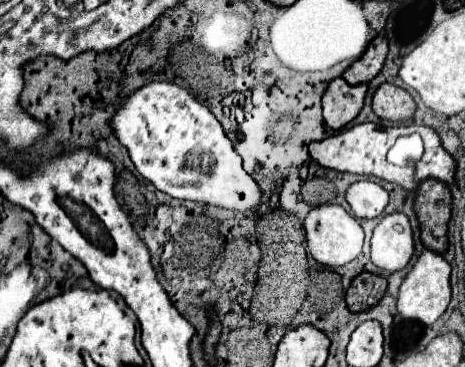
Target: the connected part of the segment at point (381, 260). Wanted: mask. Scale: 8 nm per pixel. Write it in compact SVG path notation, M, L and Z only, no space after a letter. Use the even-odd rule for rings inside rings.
M401 212L385 216L373 230L371 260L383 270L403 270L413 258L413 230Z

